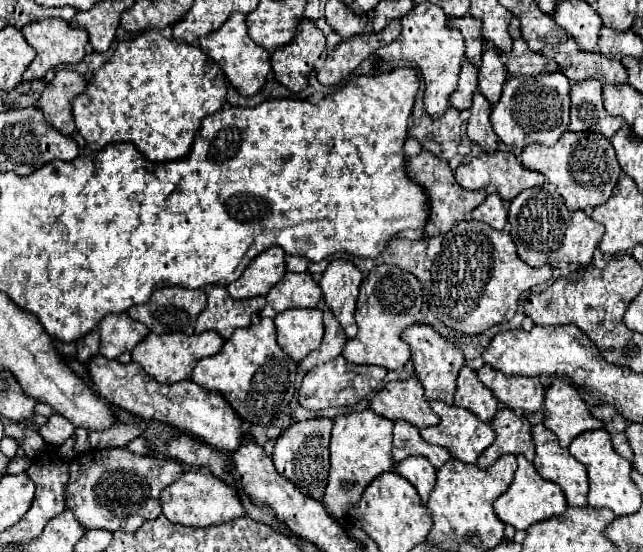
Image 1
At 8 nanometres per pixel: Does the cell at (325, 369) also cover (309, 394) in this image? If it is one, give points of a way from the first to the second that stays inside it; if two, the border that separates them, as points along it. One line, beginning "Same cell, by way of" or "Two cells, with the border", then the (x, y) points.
Same cell, by way of (315, 381)

